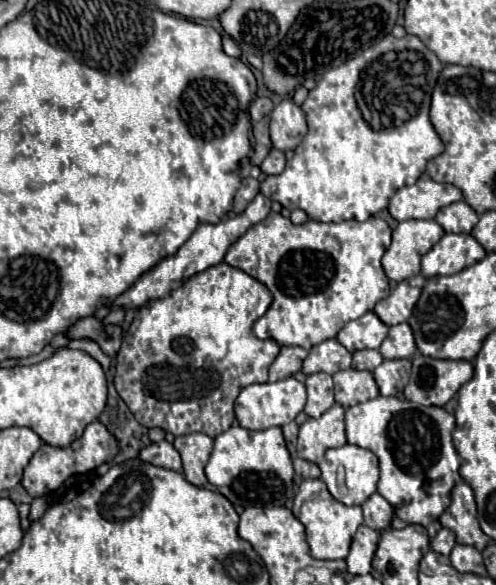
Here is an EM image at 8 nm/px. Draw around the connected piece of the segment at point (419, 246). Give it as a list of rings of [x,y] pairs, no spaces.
[[[403,220],[393,230],[393,242],[385,250],[383,268],[395,282],[407,280],[421,272],[421,256],[439,242],[443,228],[435,220]]]

